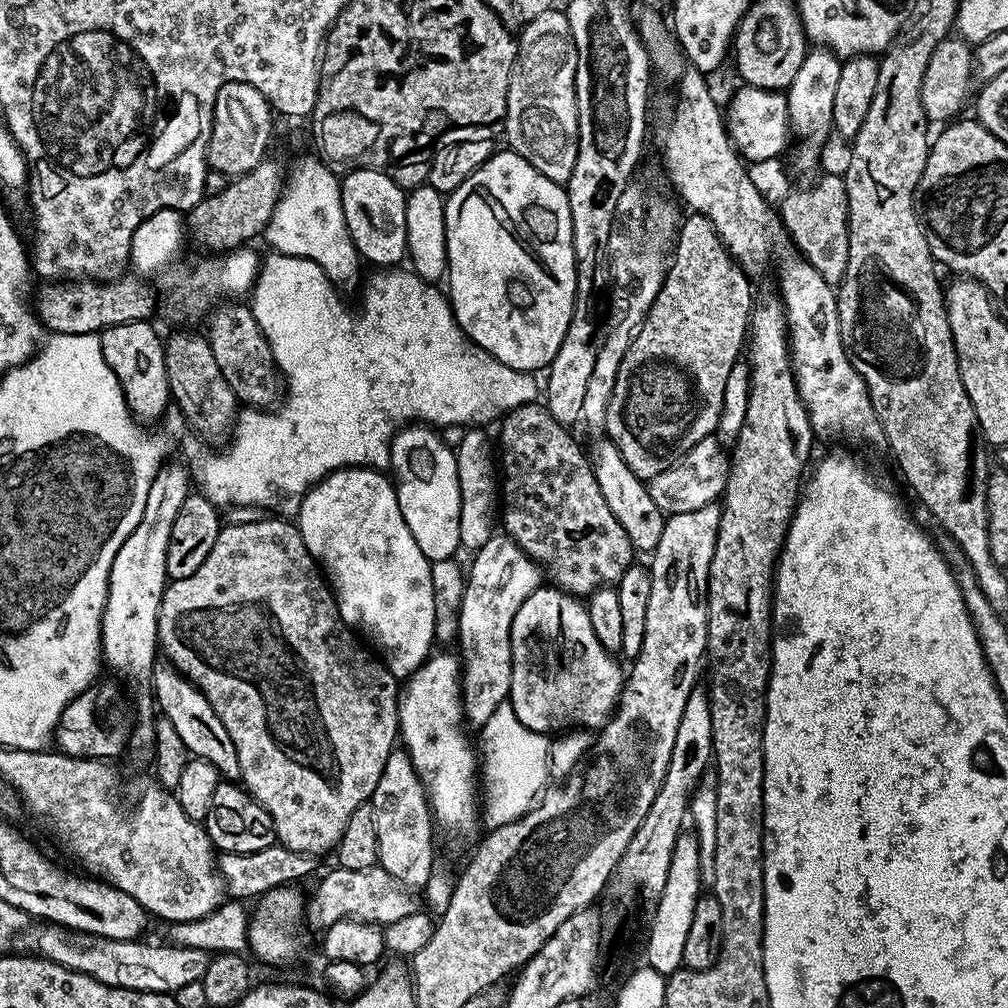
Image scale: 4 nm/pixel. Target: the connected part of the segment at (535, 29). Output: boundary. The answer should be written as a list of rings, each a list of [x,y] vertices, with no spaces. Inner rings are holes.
[[[559,7],[546,10],[546,14],[527,21],[524,33],[518,36],[518,55],[512,67],[512,77],[508,83],[508,109],[502,121],[504,132],[508,135],[507,147],[518,153],[534,170],[546,174],[558,185],[567,185],[578,158],[580,141],[580,113],[576,110],[576,67],[580,59],[570,34],[567,11]]]

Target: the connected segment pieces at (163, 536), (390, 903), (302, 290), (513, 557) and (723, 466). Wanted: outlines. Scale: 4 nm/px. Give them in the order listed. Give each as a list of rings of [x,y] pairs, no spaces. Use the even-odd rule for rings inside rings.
[[[165,462],[156,472],[154,482],[150,486],[150,494],[146,500],[146,510],[142,512],[142,522],[134,526],[130,538],[122,542],[122,550],[112,563],[110,578],[108,579],[108,597],[104,607],[104,617],[100,623],[100,650],[103,663],[112,672],[117,672],[124,680],[152,679],[152,666],[158,659],[158,618],[160,617],[160,603],[164,597],[164,589],[169,583],[166,570],[166,546],[170,546],[170,530],[174,527],[174,518],[178,518],[178,510],[182,510],[182,502],[190,494],[190,472],[180,464]]]
[[[379,864],[363,870],[346,870],[339,866],[333,869],[319,884],[314,898],[314,914],[319,927],[325,928],[345,919],[370,921],[381,926],[396,926],[408,916],[417,913],[418,908],[411,897],[413,895]]]
[[[273,251],[272,256],[264,256],[260,265],[260,273],[256,276],[256,283],[250,293],[250,307],[262,334],[270,342],[270,350],[276,354],[276,362],[280,369],[281,377],[286,385],[286,395],[278,410],[261,410],[258,408],[245,407],[237,415],[235,425],[230,433],[230,443],[227,445],[228,452],[220,452],[215,456],[215,451],[196,452],[192,456],[190,472],[202,495],[214,505],[233,504],[236,508],[269,508],[269,513],[279,514],[284,518],[299,517],[300,507],[304,501],[304,495],[312,489],[312,485],[323,480],[330,472],[336,472],[340,468],[374,468],[384,470],[392,462],[392,438],[401,426],[409,422],[427,422],[432,426],[440,424],[464,424],[468,426],[476,420],[488,420],[495,412],[503,413],[505,410],[520,408],[524,404],[537,403],[542,388],[536,385],[536,376],[531,372],[514,370],[502,362],[498,362],[488,352],[482,352],[471,340],[465,336],[456,322],[456,315],[452,313],[452,305],[445,293],[440,292],[435,283],[423,280],[411,270],[399,272],[396,266],[387,270],[376,270],[372,281],[364,288],[364,305],[360,308],[356,320],[344,309],[342,301],[336,297],[337,289],[334,287],[328,275],[313,260],[307,260],[301,256],[285,256],[282,252]]]
[[[494,534],[482,545],[481,548],[475,549],[472,565],[466,568],[466,583],[464,593],[460,599],[460,617],[458,618],[458,641],[460,640],[459,659],[462,661],[462,675],[460,678],[460,691],[462,693],[462,703],[464,706],[464,714],[469,725],[476,724],[482,726],[490,718],[490,714],[494,714],[494,710],[498,710],[498,706],[502,706],[509,699],[508,691],[510,690],[510,678],[512,677],[512,647],[510,646],[510,630],[514,626],[514,614],[518,614],[518,610],[522,606],[522,602],[526,602],[526,598],[530,598],[530,594],[534,594],[537,588],[541,587],[540,572],[542,576],[542,568],[537,561],[530,559],[519,546],[512,541],[506,534]]]
[[[715,435],[707,436],[666,471],[647,483],[651,498],[665,515],[690,513],[692,510],[715,503],[723,495],[729,478],[731,459],[726,452],[720,452],[720,447],[721,443]]]

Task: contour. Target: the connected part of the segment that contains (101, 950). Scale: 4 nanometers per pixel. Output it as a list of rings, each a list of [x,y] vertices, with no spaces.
[[[44,924],[36,927],[29,929],[24,936],[29,951],[39,954],[43,959],[54,961],[63,968],[85,973],[104,985],[115,988],[175,994],[183,986],[200,982],[210,959],[206,951],[188,946],[160,946],[148,944],[146,940],[85,938],[68,933],[60,925]]]

